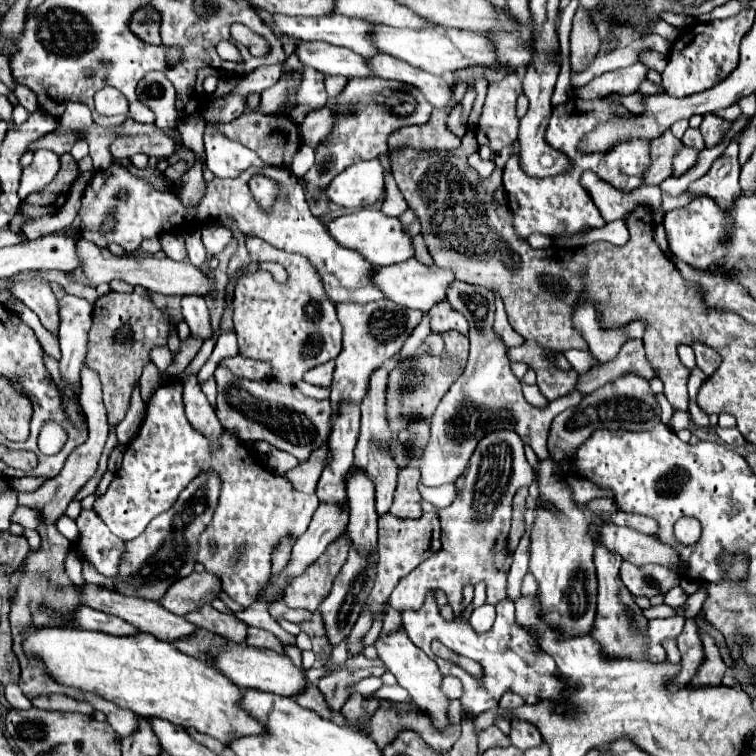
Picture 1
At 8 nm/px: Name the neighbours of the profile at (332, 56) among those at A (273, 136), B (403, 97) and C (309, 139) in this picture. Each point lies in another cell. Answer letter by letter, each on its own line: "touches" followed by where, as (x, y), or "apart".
A: apart
B: touches (361, 77)
C: apart

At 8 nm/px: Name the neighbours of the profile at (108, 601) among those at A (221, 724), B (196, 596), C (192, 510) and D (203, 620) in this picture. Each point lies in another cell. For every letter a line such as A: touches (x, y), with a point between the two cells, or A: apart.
A: touches (155, 636)
B: touches (170, 610)
C: touches (133, 596)
D: touches (190, 622)

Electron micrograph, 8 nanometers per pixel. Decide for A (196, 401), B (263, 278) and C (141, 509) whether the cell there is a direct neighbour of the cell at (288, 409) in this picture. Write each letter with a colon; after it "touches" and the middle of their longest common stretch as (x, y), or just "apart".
A: touches (218, 418)
B: touches (282, 382)
C: touches (238, 437)

